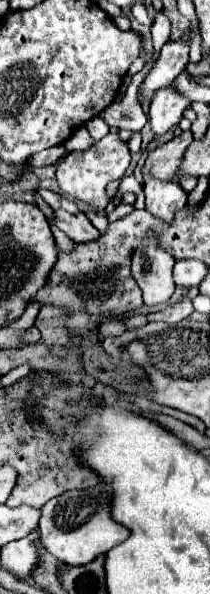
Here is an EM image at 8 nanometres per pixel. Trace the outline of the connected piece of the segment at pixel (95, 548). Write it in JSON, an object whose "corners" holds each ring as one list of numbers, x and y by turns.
{"corners":[[101,487,85,491,67,491,59,497,49,499,41,507,41,521,37,531,43,549,51,553,57,561,71,567,91,563,95,557,105,555,109,549,129,537,129,531,111,519,109,497]]}

